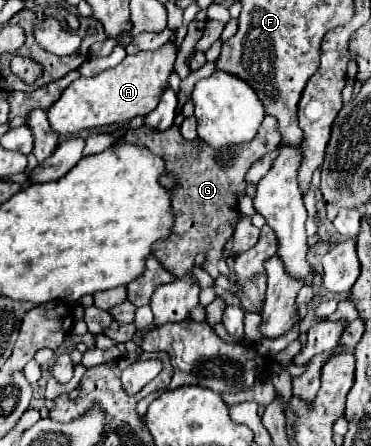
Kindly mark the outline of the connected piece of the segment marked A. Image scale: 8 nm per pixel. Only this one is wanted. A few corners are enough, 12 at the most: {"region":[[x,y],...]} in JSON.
{"region":[[175,43],[79,77],[47,109],[57,135],[151,113]]}

